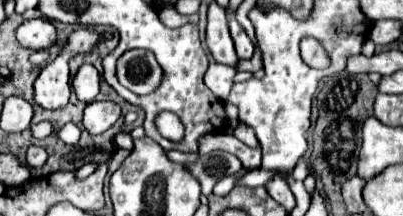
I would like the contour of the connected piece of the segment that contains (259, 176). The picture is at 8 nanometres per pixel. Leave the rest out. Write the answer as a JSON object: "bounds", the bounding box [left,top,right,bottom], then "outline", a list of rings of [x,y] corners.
{"bounds":[237,169,273,187],"outline":[[[257,169],[257,171],[249,173],[249,175],[245,175],[237,185],[249,185],[249,187],[265,186],[268,181],[271,181],[271,177],[273,177],[271,171]]]}

